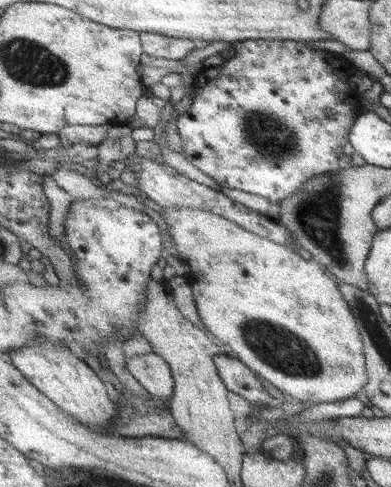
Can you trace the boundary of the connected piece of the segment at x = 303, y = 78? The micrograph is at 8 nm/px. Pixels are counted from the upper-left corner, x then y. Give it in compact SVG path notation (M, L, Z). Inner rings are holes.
M246 40L234 43L232 45L236 49L236 55L217 68L204 69L195 77L196 97L191 108L182 115L177 123L181 134L185 139L186 157L203 172L206 172L211 178L214 178L219 184L227 188L236 188L264 196L265 199L273 203L282 203L295 196L305 184L316 176L327 174L328 172L340 172L341 158L343 158L343 150L345 144L351 143L352 130L357 119L364 112L362 92L352 85L352 76L357 74L359 70L353 66L344 55L335 54L327 50L312 48L301 41L294 40Z

